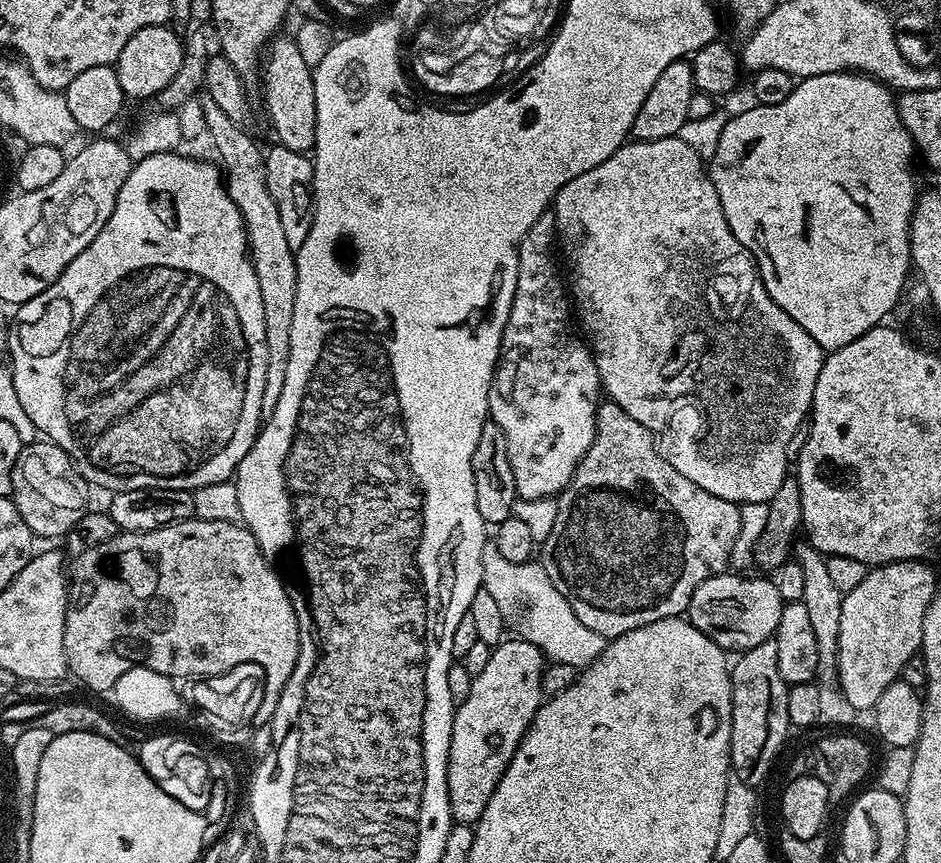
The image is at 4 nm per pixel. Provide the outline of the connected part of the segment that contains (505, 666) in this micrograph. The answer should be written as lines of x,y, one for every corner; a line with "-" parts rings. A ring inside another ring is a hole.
519,638
505,639
491,649
489,662
482,673
472,677
470,694
466,702
455,705
452,714
450,754
446,766
448,801
455,823
475,825
482,810
486,810
486,802
490,802
490,794
494,794
494,786
498,786
506,766
510,766
510,758
514,758
514,750
518,750
534,714
540,708
542,674
545,667
546,657
538,650
538,646

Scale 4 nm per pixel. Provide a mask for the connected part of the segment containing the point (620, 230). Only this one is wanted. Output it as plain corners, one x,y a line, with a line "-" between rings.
679,136
658,138
658,142
646,142
645,140
625,142
618,151
610,154
610,158
606,158
606,162
598,162
598,166
594,166
594,170
586,170
586,174
578,174
578,178
570,178
570,182
566,182
566,186
562,186
558,190
554,201
554,215
559,243
560,240
564,243
564,252
568,255
569,262
572,263
570,296
574,301
574,312
578,317
579,327
580,324
584,327
585,333
583,332
583,335
586,337
592,350
592,356
596,360
600,383
607,399
613,404
622,406
622,410
626,410
626,414
630,414
630,418
634,418
634,422
642,422
642,426
646,426
646,430
656,437
656,448
674,466
674,470
678,470
680,474
685,475
696,486
701,486
702,490
709,491
715,497
726,498
739,504
772,500
775,491
778,490
779,486
782,486
782,482
788,475
788,469
786,469
787,464
788,467
790,464
788,448
796,436
796,431
800,428
800,423
802,423
802,428
806,417
809,415
814,386
818,382
818,374
824,365
826,353
824,349
818,346
818,342
814,342
814,338
810,338
810,334
806,334
806,330
802,330
802,326
798,326
798,322
794,322
794,318
790,318
790,314
786,314
786,310
782,310
782,306
778,306
778,302
774,302
774,298
770,298
770,294
760,277
760,271
756,269
756,259
748,253
746,246
742,246
742,242
738,242
738,238
734,238
734,234
726,222
726,214
722,214
722,202
718,198
718,190
714,190
714,182
705,161
701,160
698,154
694,154
694,150
690,150
690,146
686,146
686,142
682,142

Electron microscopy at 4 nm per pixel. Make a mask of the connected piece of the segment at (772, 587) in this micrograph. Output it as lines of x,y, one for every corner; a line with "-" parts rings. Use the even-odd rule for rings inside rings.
721,574
706,578
706,582
702,582
702,586
698,586
698,590
694,590
686,613
687,619
691,620
695,628
702,630
702,634
706,634
706,638
710,638
719,648
732,654
745,652
762,642
773,639
778,626
778,618
782,618
782,610
786,603
782,594
778,594
775,579
759,580
758,577
750,575
752,574

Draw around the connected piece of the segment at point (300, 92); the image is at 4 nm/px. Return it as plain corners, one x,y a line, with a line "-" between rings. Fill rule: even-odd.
276,38
267,45
262,56
262,72
264,68
264,108
268,111
268,120
276,131
276,144
286,146
286,150
294,150
305,154
316,147
316,95
314,94
313,69
308,67
301,57
295,39
280,40

